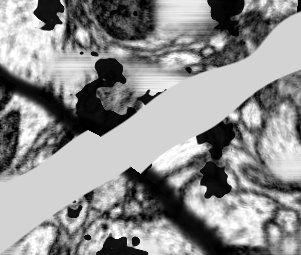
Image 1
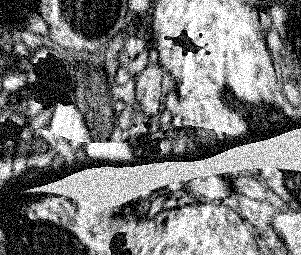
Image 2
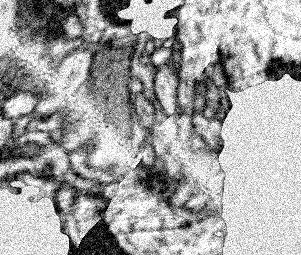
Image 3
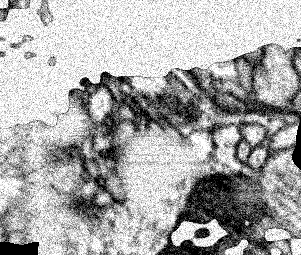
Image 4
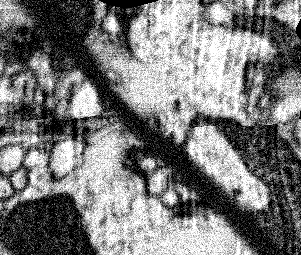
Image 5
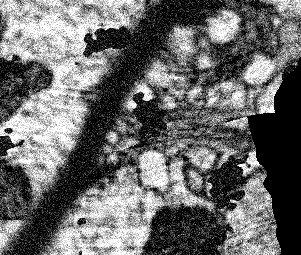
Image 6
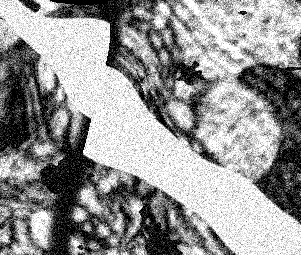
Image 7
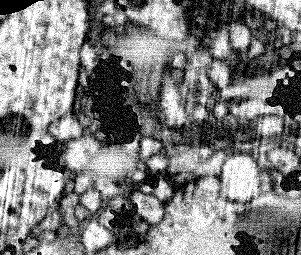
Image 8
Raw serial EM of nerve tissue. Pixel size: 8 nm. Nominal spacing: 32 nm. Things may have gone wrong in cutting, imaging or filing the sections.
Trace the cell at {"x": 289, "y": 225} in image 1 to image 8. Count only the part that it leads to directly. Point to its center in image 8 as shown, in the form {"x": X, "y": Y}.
{"x": 281, "y": 159}

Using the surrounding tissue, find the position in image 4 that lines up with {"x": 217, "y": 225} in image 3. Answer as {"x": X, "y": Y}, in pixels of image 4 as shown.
{"x": 83, "y": 224}

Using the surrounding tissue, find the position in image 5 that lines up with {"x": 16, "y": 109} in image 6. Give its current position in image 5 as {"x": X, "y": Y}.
{"x": 243, "y": 163}

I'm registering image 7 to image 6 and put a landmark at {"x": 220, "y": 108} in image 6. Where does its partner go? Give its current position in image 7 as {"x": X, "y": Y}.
{"x": 21, "y": 179}

